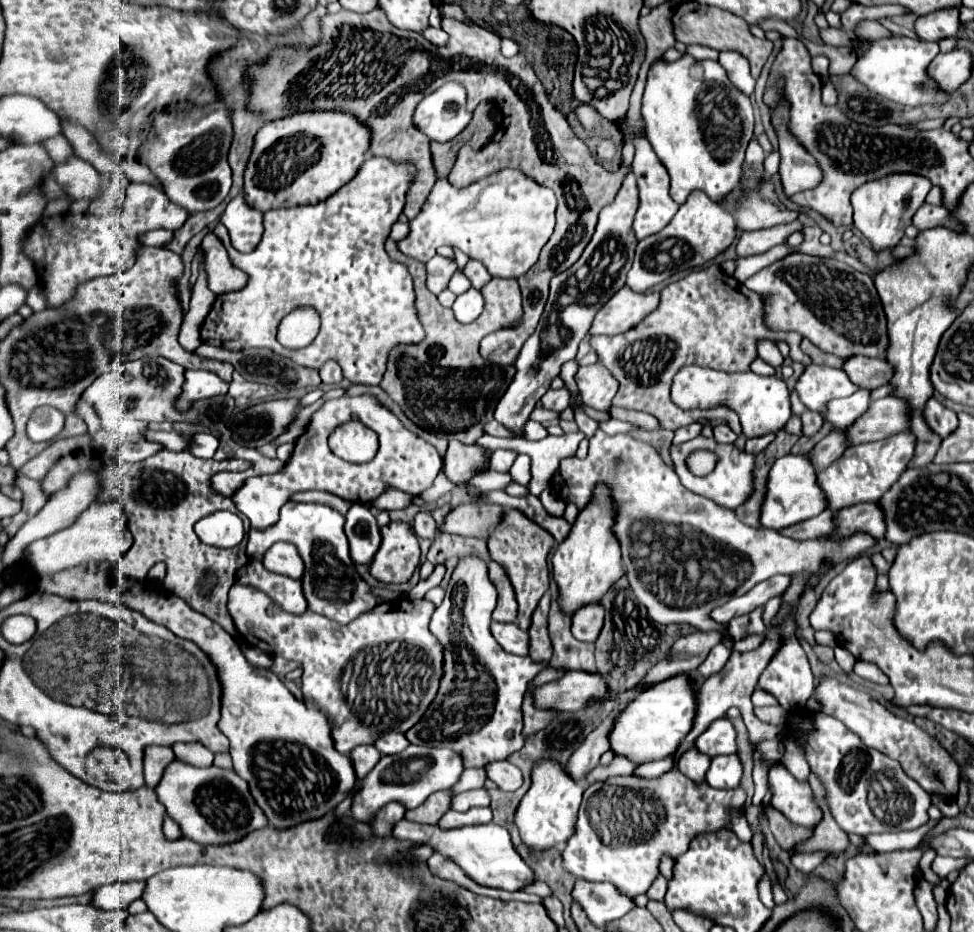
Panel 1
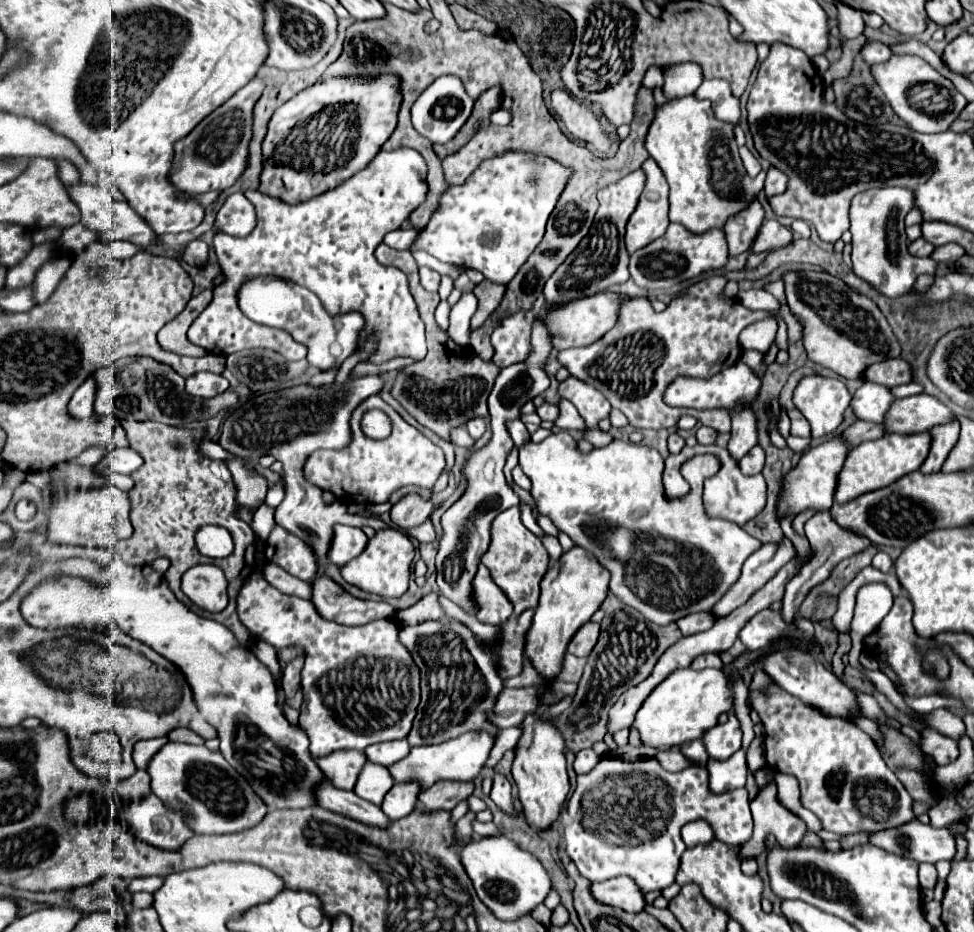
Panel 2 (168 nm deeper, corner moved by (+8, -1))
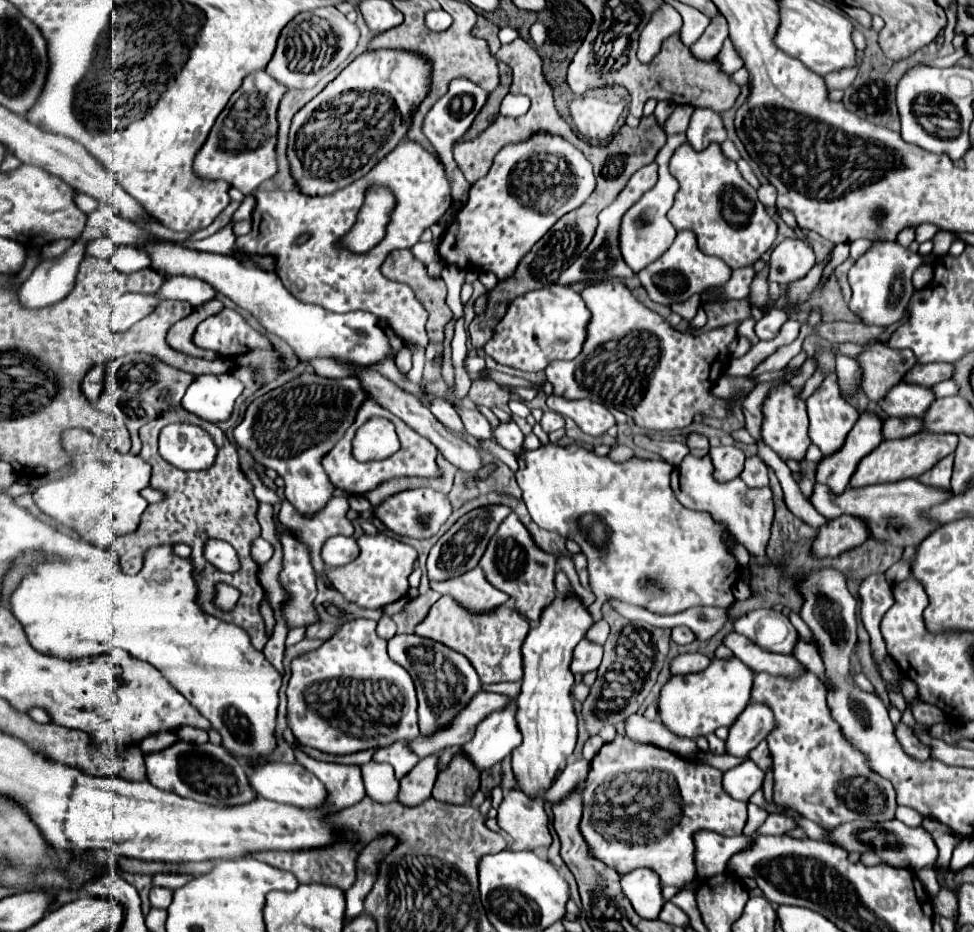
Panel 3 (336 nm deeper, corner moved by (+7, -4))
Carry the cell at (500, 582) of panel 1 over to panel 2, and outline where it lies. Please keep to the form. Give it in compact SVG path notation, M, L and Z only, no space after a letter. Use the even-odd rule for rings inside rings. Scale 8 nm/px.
M479 564L477 576L473 578L473 602L477 606L477 620L491 626L501 626L513 614L513 604L509 604L509 598L497 588L483 564Z

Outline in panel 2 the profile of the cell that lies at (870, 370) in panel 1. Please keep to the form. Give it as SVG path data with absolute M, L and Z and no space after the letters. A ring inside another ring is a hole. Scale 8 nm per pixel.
M895 358L895 360L885 360L869 366L863 376L865 376L865 382L877 382L893 388L899 384L909 384L913 380L913 370L911 370L911 364L907 364L901 358Z

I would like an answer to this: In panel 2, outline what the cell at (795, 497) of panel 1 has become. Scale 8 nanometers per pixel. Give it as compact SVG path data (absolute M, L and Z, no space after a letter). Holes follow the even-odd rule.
M835 436L831 440L821 442L819 446L813 446L809 452L803 454L797 468L793 468L783 478L783 490L781 490L781 502L779 502L779 516L785 514L799 514L807 508L813 510L829 510L833 506L833 492L837 488L837 472L841 472L843 462L851 446L841 438Z

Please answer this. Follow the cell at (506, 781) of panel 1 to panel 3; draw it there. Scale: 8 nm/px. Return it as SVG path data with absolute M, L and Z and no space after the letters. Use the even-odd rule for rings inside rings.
M510 789L498 807L498 825L514 841L512 849L540 849L550 847L552 837L548 831L548 817L540 797L530 799L520 789Z

